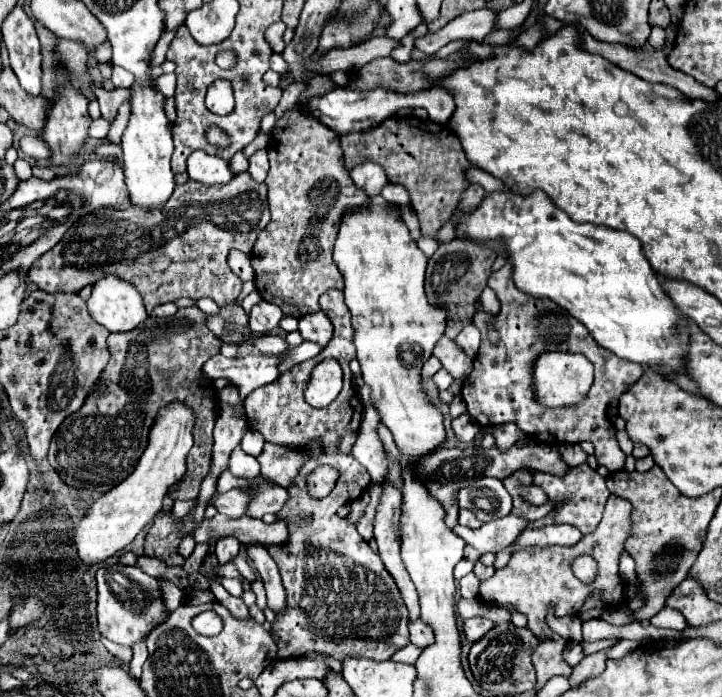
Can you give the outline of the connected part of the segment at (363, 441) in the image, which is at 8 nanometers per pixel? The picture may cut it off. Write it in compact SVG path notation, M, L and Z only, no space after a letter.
M368 405L362 415L360 437L354 445L354 457L368 469L372 483L382 483L388 475L388 455L378 437L380 417L376 407Z

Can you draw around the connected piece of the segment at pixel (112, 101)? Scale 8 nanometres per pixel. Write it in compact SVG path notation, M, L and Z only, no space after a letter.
M92 81L88 83L88 87L94 91L95 97L98 97L101 116L105 119L115 119L116 113L122 103L130 101L130 95L132 95L131 88L115 88L113 90L106 90L104 88L98 88Z

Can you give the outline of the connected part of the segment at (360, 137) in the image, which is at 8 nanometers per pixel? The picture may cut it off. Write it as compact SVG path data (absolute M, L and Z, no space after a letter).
M388 117L380 125L360 131L340 135L344 164L348 171L362 163L378 163L384 167L390 183L400 183L410 191L412 207L422 223L422 233L436 235L440 227L458 209L458 201L468 187L462 171L470 167L460 141L444 125L434 125L432 121L422 121L418 117Z

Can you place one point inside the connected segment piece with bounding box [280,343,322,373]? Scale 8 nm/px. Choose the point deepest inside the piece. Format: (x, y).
(305, 351)

